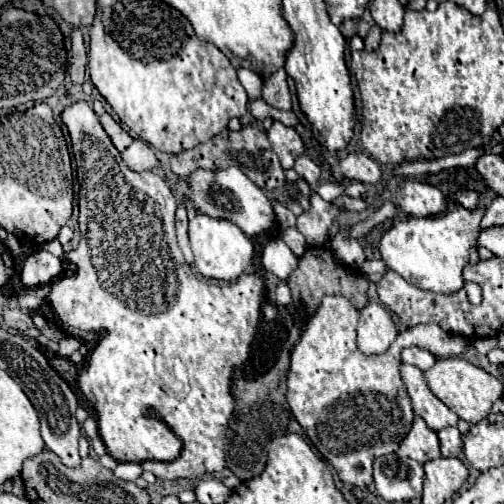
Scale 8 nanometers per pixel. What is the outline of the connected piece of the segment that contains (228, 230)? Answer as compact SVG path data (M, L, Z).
M196 212L194 218L190 220L190 244L192 252L196 256L196 268L202 276L206 278L216 278L216 280L236 280L246 266L252 260L254 246L250 238L230 220L224 218L212 218L208 214Z

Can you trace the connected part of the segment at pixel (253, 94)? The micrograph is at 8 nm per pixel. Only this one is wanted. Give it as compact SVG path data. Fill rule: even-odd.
M238 68L238 80L240 84L244 86L244 90L248 92L248 98L250 100L258 100L262 98L262 76L254 70L248 70L248 68Z

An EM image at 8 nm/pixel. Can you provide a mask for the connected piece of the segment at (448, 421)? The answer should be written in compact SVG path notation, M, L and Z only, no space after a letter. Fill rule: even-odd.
M400 364L400 376L412 400L414 414L422 416L424 422L436 432L446 426L456 426L458 416L430 392L420 368L412 364Z

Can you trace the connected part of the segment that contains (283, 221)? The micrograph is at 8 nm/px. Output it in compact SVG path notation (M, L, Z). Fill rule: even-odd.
M272 200L271 204L276 214L276 220L280 226L296 226L296 216L288 208L276 200Z

